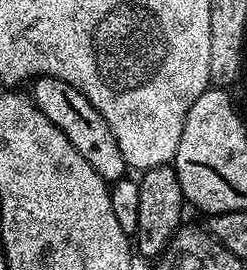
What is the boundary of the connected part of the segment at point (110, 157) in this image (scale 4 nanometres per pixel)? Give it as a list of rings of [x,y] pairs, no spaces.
[[[39,77],[32,85],[33,101],[47,115],[47,119],[51,119],[51,123],[55,123],[55,127],[59,127],[63,135],[67,135],[71,147],[75,147],[75,151],[79,151],[79,155],[83,155],[83,159],[87,159],[87,163],[95,167],[97,174],[106,183],[122,180],[127,173],[123,151],[119,151],[119,143],[115,143],[115,134],[111,132],[111,127],[107,127],[107,119],[103,119],[103,115],[95,111],[91,99],[87,99],[83,91],[71,87],[71,83],[63,83],[63,79],[58,77]]]

